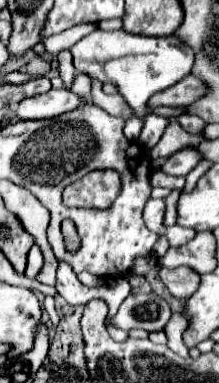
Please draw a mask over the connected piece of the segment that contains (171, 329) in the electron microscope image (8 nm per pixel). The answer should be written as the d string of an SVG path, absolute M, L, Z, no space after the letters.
M172 313L170 321L164 327L164 333L168 337L168 347L180 357L188 357L188 349L182 341L182 333L186 331L186 327L188 327L188 321L182 317L182 313Z

